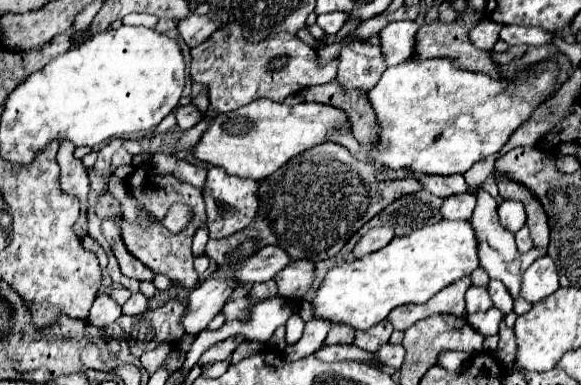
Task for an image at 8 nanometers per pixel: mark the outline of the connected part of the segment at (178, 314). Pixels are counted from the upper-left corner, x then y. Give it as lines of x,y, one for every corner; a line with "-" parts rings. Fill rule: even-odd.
173,298
161,308
147,310
137,316
121,316
117,324
123,328
133,356
141,356
147,350
157,348
163,340
181,340
185,314
187,304

